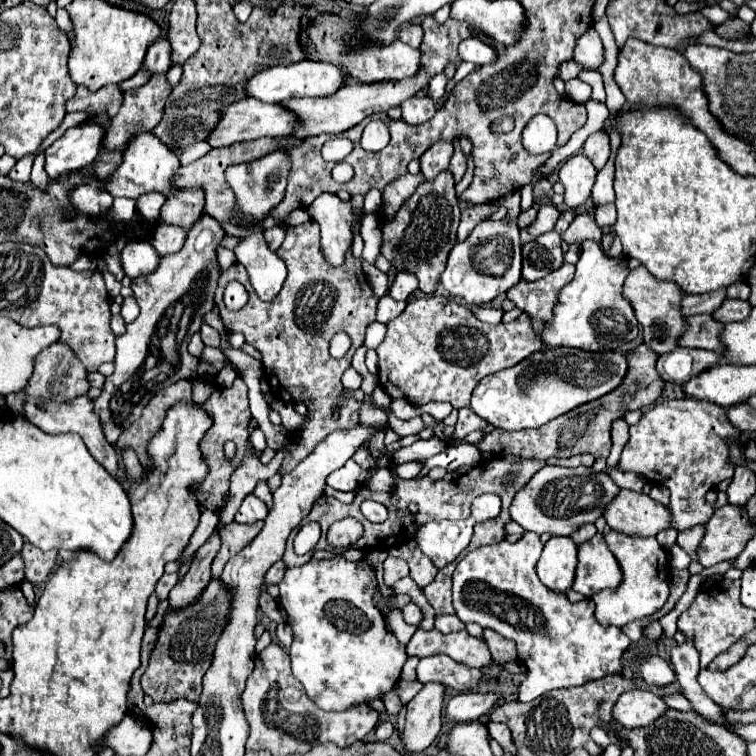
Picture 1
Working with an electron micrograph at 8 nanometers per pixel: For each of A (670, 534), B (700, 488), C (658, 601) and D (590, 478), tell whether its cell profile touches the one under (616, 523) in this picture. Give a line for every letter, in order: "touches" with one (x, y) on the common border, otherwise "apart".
A: touches (663, 530)
B: touches (671, 514)
C: touches (633, 535)
D: touches (610, 501)

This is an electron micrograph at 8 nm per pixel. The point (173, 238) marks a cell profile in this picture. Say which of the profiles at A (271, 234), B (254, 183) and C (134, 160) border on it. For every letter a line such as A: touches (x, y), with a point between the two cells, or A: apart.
A: apart
B: apart
C: apart

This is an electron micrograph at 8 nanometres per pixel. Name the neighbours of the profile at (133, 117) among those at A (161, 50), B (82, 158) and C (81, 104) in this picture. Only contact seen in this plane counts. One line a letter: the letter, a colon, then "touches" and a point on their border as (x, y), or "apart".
A: touches (158, 73)
B: touches (104, 137)
C: touches (117, 111)

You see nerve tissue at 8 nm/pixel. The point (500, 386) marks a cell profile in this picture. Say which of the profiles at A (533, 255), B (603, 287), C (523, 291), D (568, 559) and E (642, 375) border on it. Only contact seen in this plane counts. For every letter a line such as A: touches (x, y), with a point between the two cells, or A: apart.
A: apart
B: touches (580, 348)
C: apart
D: apart
E: touches (569, 410)

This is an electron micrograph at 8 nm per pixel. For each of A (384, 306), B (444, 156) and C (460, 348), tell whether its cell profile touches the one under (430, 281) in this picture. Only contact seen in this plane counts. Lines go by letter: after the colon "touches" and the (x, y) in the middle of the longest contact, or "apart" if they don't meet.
A: apart
B: touches (437, 175)
C: touches (426, 295)

